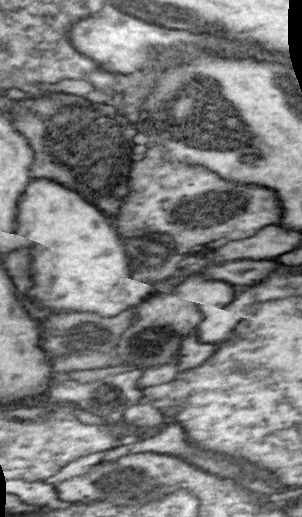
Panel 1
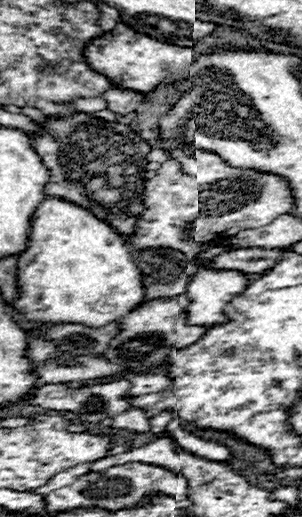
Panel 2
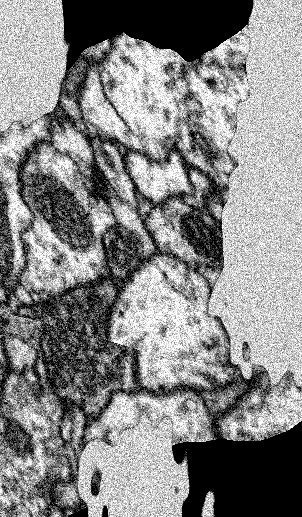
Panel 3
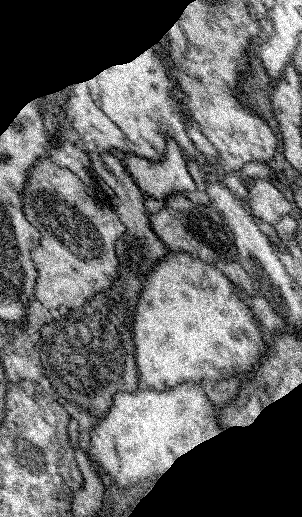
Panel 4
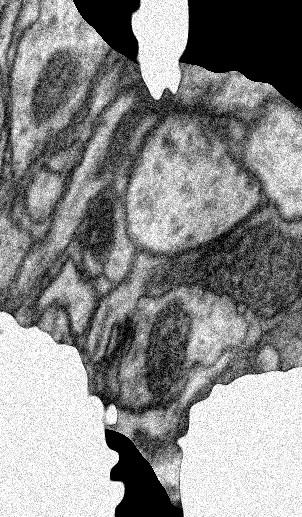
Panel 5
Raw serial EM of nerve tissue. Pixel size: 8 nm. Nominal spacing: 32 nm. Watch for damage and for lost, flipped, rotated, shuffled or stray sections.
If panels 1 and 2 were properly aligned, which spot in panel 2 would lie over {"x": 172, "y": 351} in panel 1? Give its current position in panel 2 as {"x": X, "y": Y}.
{"x": 160, "y": 361}

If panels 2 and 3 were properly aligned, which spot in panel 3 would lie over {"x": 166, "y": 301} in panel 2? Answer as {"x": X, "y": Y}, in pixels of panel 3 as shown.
{"x": 156, "y": 230}

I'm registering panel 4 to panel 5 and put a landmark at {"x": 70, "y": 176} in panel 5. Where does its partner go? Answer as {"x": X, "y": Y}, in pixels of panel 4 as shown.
{"x": 263, "y": 232}

